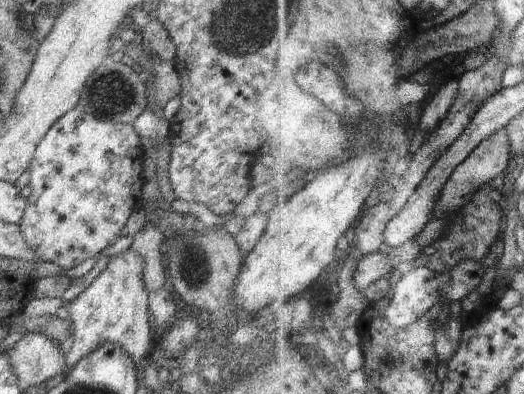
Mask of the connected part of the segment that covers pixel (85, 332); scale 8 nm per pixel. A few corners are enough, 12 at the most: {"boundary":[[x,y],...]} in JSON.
{"boundary":[[131,247],[68,305],[70,371],[103,344],[140,364],[152,330]]}

